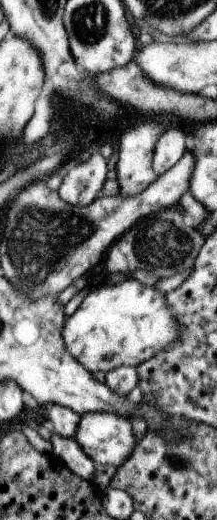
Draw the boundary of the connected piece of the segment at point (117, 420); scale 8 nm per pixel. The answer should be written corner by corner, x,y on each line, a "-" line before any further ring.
118,413
82,415
74,441
93,463
120,468
134,452
136,437
129,419

